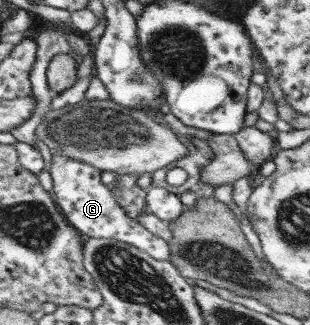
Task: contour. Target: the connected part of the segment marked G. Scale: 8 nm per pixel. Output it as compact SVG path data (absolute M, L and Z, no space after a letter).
M52 155L52 163L48 171L53 179L52 193L56 196L56 201L59 201L60 207L72 225L75 225L76 229L84 235L90 238L112 238L135 245L160 261L172 259L170 244L126 213L126 209L118 203L113 190L102 183L101 171L98 167L88 165L84 161L70 159L70 157Z

